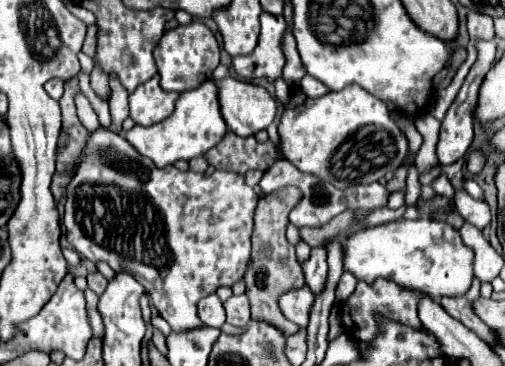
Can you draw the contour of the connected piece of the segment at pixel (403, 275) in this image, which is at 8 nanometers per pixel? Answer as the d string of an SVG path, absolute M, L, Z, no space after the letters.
M420 218L420 220L396 220L390 224L380 224L374 228L360 230L348 238L344 244L344 270L352 272L358 280L372 282L376 278L386 278L398 286L418 290L428 294L432 300L440 302L444 296L464 296L474 280L474 250L464 244L460 232L440 220Z

